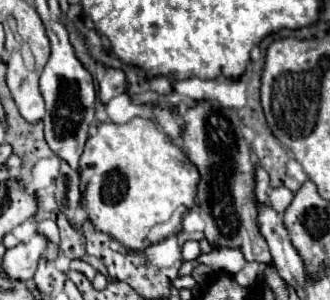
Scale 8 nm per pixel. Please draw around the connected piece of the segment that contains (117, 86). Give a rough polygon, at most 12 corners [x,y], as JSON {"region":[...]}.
{"region":[[107,69],[99,81],[99,99],[125,93],[125,75],[119,69]]}

